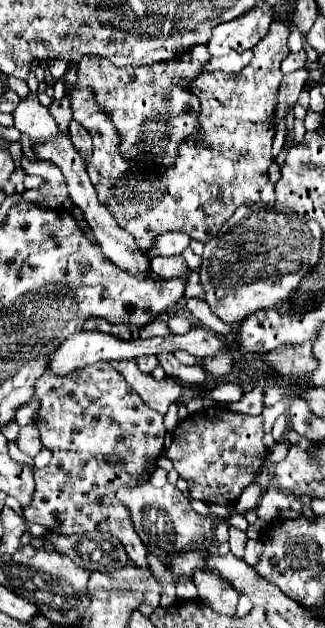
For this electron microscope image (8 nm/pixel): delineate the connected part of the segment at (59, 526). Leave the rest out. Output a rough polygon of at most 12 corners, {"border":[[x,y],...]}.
{"border":[[106,361],[36,381],[52,461],[26,521],[146,547],[122,487],[152,475],[164,417]]}

